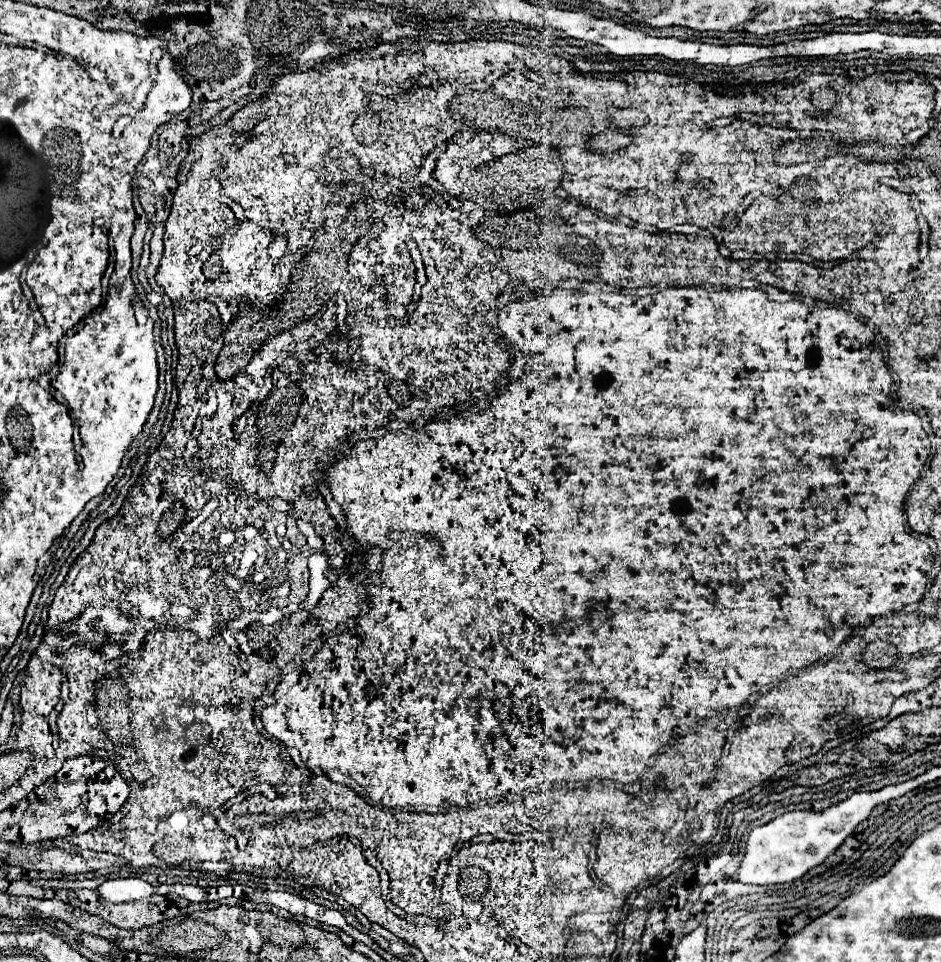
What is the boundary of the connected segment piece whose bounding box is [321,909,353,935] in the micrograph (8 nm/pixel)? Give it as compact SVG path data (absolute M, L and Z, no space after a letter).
M333 909L321 911L321 923L327 923L327 925L333 925L333 927L339 927L339 929L345 931L347 935L349 935L349 931L353 931L353 927L345 921L345 917L343 917L339 911L333 911Z

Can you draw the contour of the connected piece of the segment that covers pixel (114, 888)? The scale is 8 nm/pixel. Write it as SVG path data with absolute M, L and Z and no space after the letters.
M109 879L97 887L99 897L103 897L109 903L137 901L137 899L153 895L153 891L157 891L159 895L165 895L165 893L169 893L169 885L151 887L143 879Z

